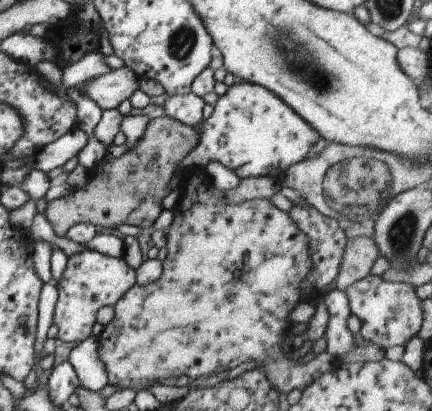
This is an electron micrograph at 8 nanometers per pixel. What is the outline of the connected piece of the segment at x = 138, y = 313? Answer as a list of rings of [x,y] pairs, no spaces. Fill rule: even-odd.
[[[194,168],[192,176],[186,180],[185,184],[178,183],[168,204],[168,208],[173,211],[174,220],[168,228],[167,250],[166,258],[163,260],[163,271],[160,278],[156,282],[152,282],[150,286],[136,286],[134,285],[122,298],[115,304],[114,318],[102,329],[102,332],[97,336],[98,338],[98,354],[100,360],[104,362],[104,368],[108,372],[108,384],[114,388],[132,388],[142,390],[148,388],[156,382],[164,382],[172,376],[176,378],[180,376],[188,376],[190,381],[196,378],[204,378],[204,376],[216,376],[224,370],[231,370],[232,368],[242,364],[242,362],[256,362],[264,374],[268,376],[270,384],[273,388],[281,393],[288,394],[292,390],[299,388],[304,390],[308,384],[312,384],[312,380],[318,380],[322,374],[328,372],[332,368],[332,363],[339,363],[337,358],[332,358],[328,353],[320,353],[314,360],[309,362],[300,362],[299,358],[294,358],[290,354],[284,352],[282,342],[284,342],[284,332],[288,330],[290,322],[288,316],[290,312],[298,306],[300,298],[304,298],[302,294],[305,290],[303,286],[306,283],[306,276],[308,272],[312,272],[312,260],[310,260],[310,248],[308,248],[308,238],[304,236],[304,232],[300,232],[300,228],[296,226],[296,222],[284,212],[274,206],[270,199],[252,199],[242,201],[238,204],[228,204],[226,202],[226,193],[219,191],[208,175],[205,174],[202,168]]]

